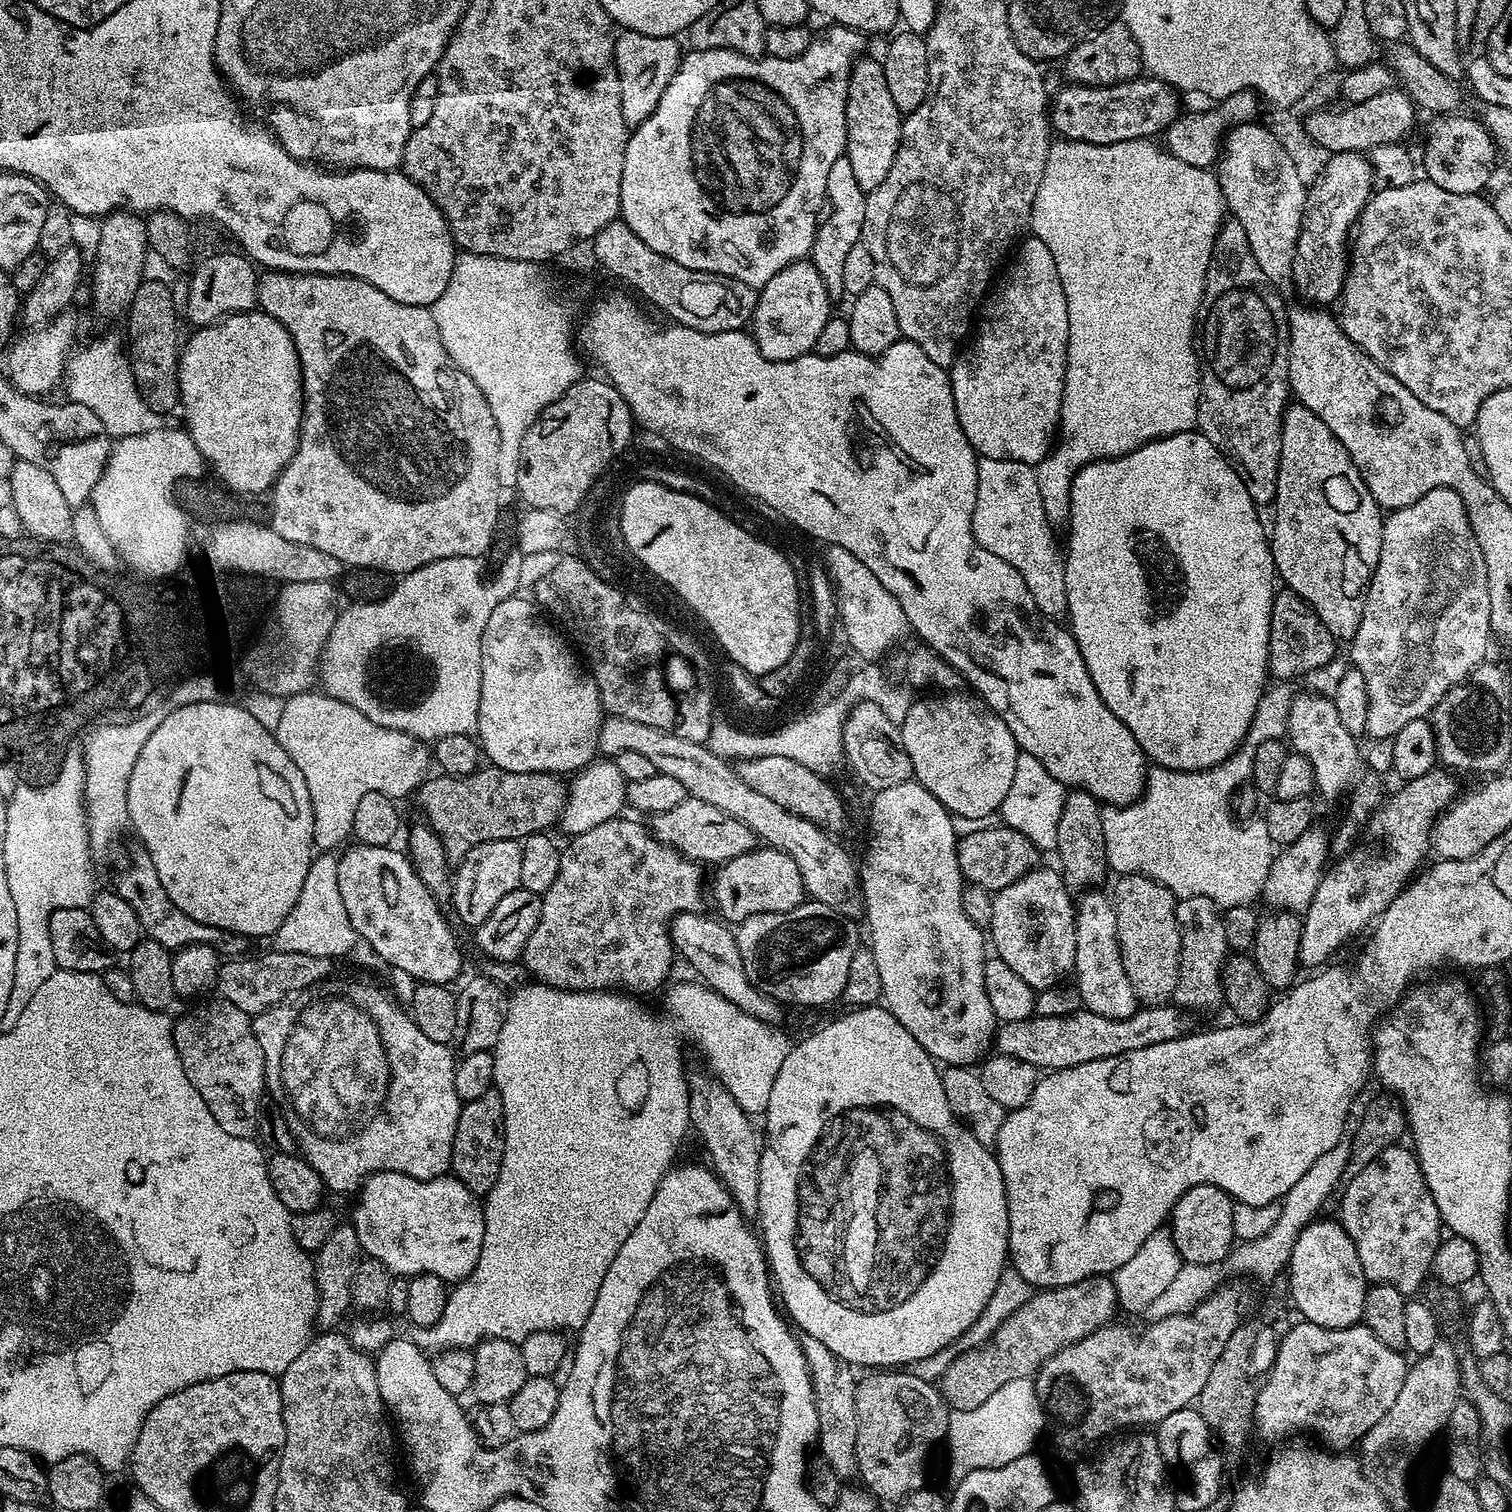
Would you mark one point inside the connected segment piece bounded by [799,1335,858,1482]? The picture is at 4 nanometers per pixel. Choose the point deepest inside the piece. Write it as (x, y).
(834, 1384)

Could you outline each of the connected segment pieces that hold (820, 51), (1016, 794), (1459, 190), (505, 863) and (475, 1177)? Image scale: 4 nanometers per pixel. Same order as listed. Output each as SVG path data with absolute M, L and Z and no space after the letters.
M832 24L828 26L828 29L821 36L819 33L813 39L812 45L802 54L798 54L798 58L774 58L767 54L759 58L743 56L737 52L731 52L729 48L715 48L714 50L702 50L701 52L689 51L689 56L687 53L681 59L678 70L674 74L674 78L670 78L666 90L662 90L662 98L658 98L658 106L641 124L635 125L631 129L628 145L626 146L626 158L622 162L622 198L620 199L619 219L623 220L626 226L630 226L630 230L634 230L634 234L638 234L638 238L642 238L642 242L646 242L646 246L650 246L650 250L654 250L658 254L678 262L678 266L686 266L686 270L691 272L707 272L710 276L737 280L757 290L763 288L766 282L770 282L770 278L774 278L774 274L778 274L778 270L790 266L796 260L805 259L811 253L818 221L821 219L822 209L826 204L826 178L829 177L830 166L834 165L834 162L840 156L845 155L848 147L848 79L852 73L852 65L856 63L858 57L863 53L860 51L864 48L864 40L866 40L865 33L856 32L853 28L844 28L840 24Z
M1021 750L1017 762L1014 762L1014 781L1010 782L1010 791L1006 793L1006 798L999 811L1003 827L1018 830L1018 834L1030 838L1030 842L1037 850L1055 849L1058 838L1058 818L1062 818L1065 795L1065 785L1060 784L1058 778L1054 778L1054 774L1050 774L1050 770L1046 770L1046 766L1042 766L1042 762L1034 758L1034 754L1026 754Z
M1440 114L1433 119L1436 121L1429 126L1428 137L1424 140L1422 172L1427 180L1442 186L1442 190L1450 190L1450 194L1475 196L1485 191L1483 188L1492 176L1492 167L1498 164L1498 153L1483 123L1464 115Z
M495 840L494 842L482 842L482 846L474 846L470 854L463 856L454 868L454 879L452 880L452 898L450 907L456 911L456 916L464 924L469 924L469 929L475 930L486 918L490 918L494 906L498 901L510 894L510 890L520 887L522 878L522 850L519 840Z
M495 1086L486 1090L482 1098L467 1101L458 1114L458 1126L454 1130L451 1175L461 1180L470 1191L483 1198L498 1182L498 1170L502 1170L504 1157L504 1111L502 1098Z

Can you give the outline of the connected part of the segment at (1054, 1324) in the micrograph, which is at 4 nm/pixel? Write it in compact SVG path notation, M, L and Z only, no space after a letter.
M1107 1275L1092 1276L1089 1280L1083 1280L1070 1286L1061 1288L1045 1288L1033 1294L1024 1305L1019 1306L1018 1310L1010 1314L1008 1318L996 1330L987 1341L978 1345L976 1348L964 1352L950 1363L949 1369L938 1381L941 1396L949 1409L957 1412L974 1410L994 1394L994 1390L1002 1390L1006 1382L1015 1380L1027 1380L1035 1377L1040 1367L1054 1358L1066 1346L1076 1344L1088 1334L1094 1334L1094 1330L1104 1328L1117 1319L1118 1301L1116 1299L1115 1283Z

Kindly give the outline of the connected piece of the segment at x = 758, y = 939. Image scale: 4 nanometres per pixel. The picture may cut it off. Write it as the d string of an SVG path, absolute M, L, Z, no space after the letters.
M808 898L794 910L754 914L735 929L738 954L742 954L742 966L746 966L746 978L763 996L772 996L781 1005L797 1004L800 1008L824 1008L839 1001L846 986L846 973L850 970L850 958L862 946L857 921L843 916L838 910L822 902Z

